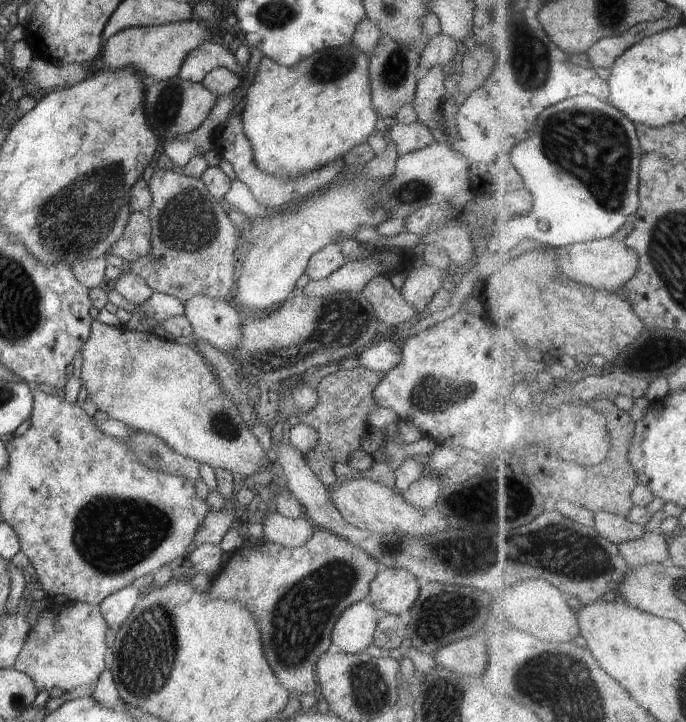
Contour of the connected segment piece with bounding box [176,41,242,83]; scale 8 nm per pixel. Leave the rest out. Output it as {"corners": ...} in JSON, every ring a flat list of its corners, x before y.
{"corners":[[209,41,203,42,197,48,193,48,191,52,187,52,176,76,179,80,201,83,203,76,213,68,227,68,229,72,233,72,237,76,242,75,242,68,237,64,234,54,219,44]]}

